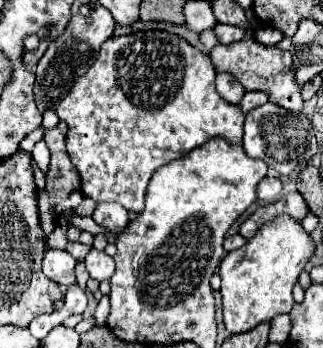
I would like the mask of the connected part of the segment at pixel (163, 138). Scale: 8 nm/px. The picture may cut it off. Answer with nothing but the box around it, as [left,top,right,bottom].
[55,29,245,213]

